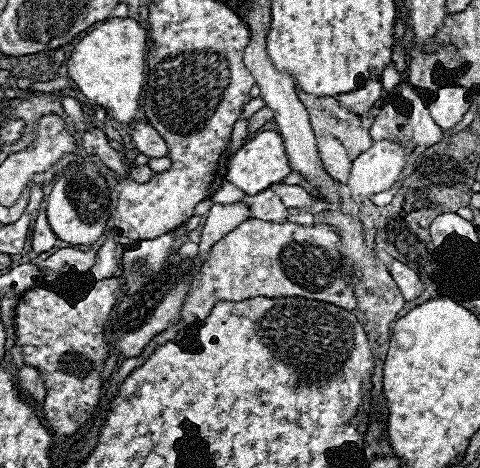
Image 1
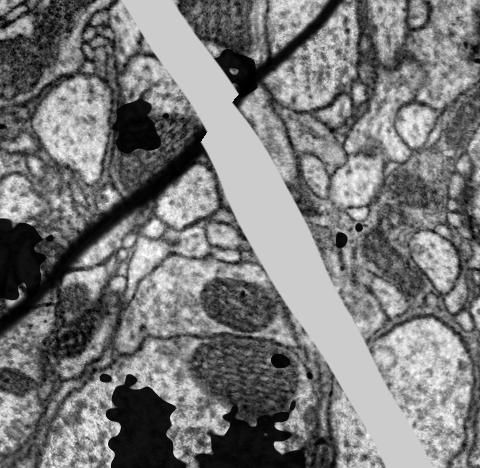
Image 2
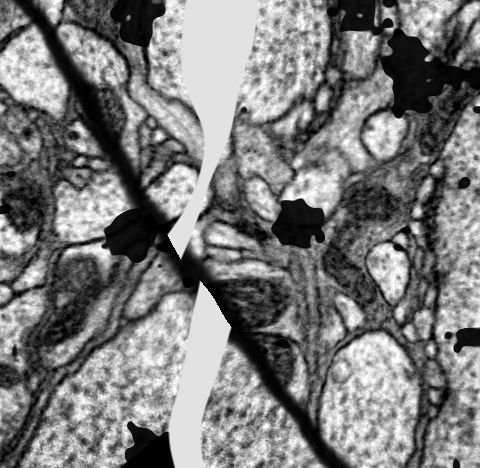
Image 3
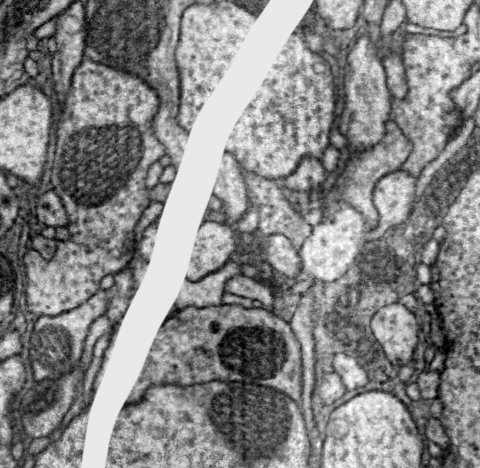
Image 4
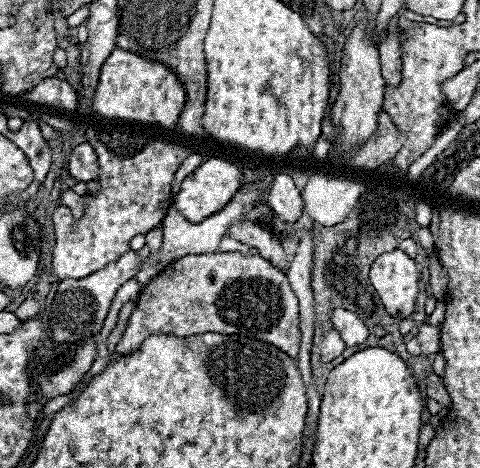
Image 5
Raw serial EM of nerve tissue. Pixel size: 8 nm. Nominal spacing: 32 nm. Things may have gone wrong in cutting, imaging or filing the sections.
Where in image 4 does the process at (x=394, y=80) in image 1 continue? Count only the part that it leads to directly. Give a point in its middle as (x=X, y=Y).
(x=330, y=159)

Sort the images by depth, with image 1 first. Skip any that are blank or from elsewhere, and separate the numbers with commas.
1, 2, 3, 4, 5

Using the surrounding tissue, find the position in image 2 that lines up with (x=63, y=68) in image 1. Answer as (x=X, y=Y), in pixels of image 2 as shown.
(x=28, y=126)

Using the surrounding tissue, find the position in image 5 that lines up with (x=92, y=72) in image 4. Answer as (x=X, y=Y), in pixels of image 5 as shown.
(x=122, y=62)

